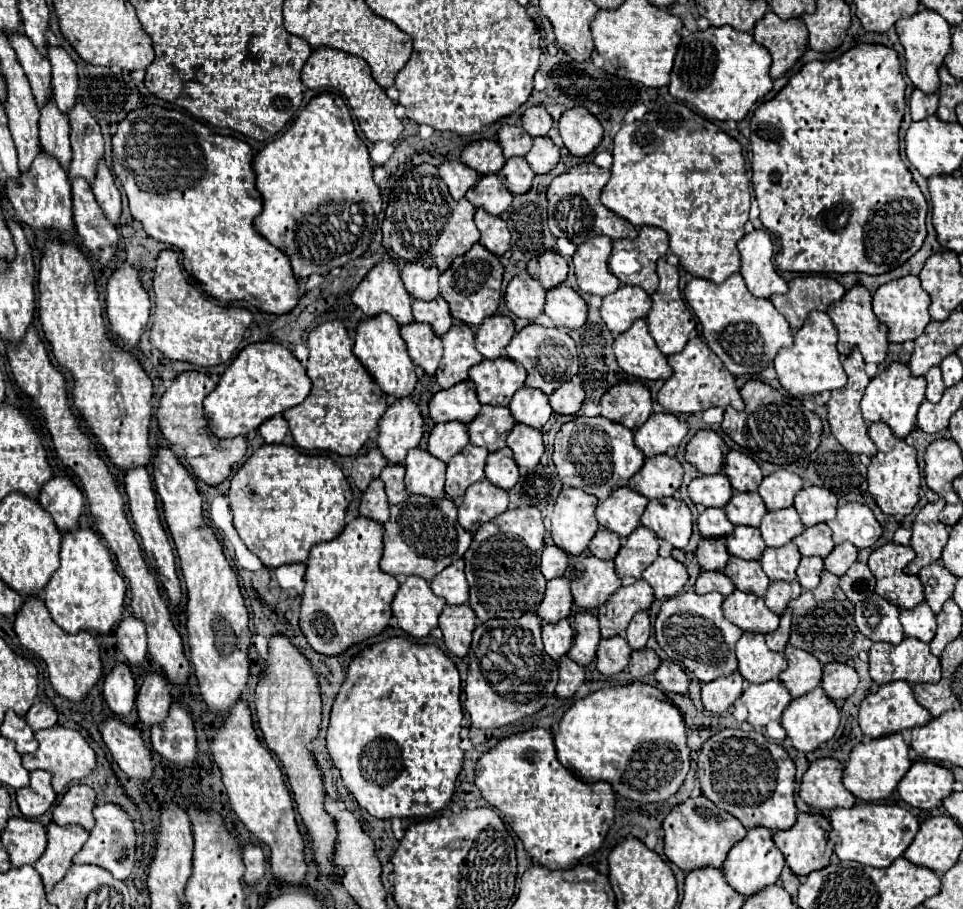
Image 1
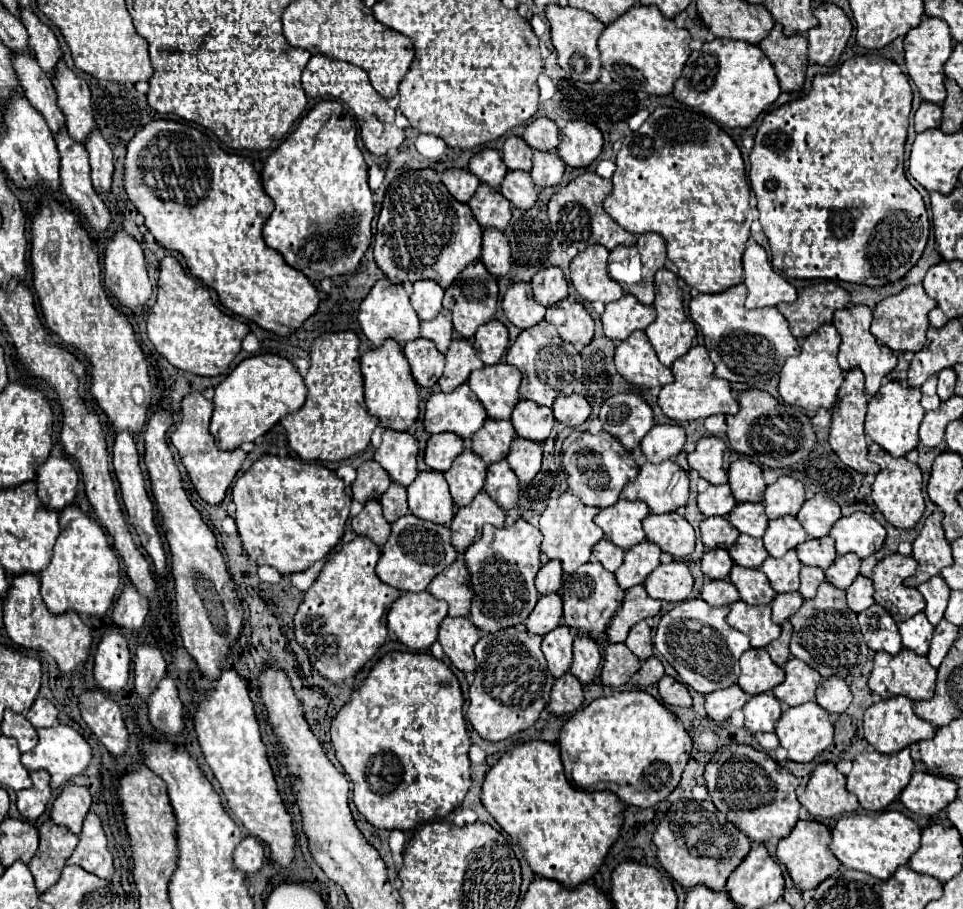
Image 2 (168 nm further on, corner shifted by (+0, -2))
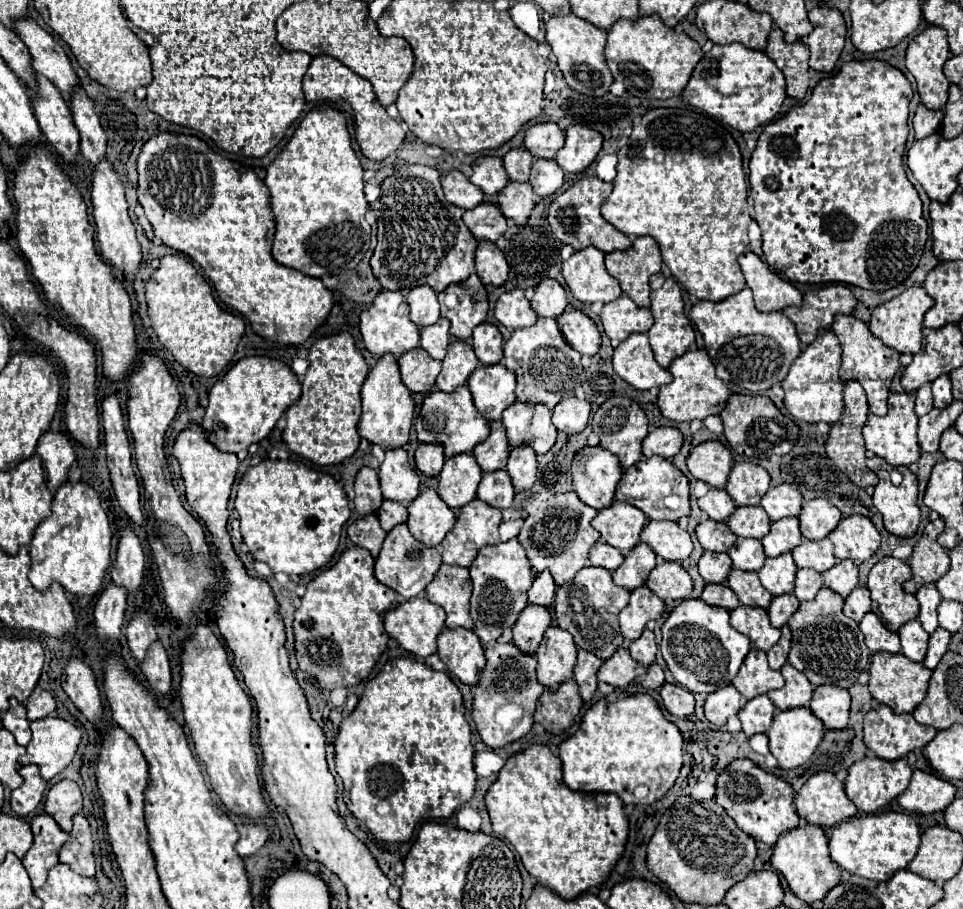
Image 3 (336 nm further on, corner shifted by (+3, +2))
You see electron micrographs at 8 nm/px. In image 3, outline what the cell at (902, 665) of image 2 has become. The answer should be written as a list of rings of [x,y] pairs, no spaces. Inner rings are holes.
[[[876,652],[872,656],[872,664],[870,664],[870,694],[890,706],[894,712],[902,714],[902,712],[912,712],[924,698],[928,692],[928,680],[932,676],[932,670],[928,670],[922,662],[912,662],[908,658],[904,658],[902,654],[890,654],[890,652]]]

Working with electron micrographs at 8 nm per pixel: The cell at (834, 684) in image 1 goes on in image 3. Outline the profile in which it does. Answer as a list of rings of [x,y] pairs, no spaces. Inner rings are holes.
[[[818,686],[812,694],[812,712],[826,724],[826,728],[844,728],[848,724],[850,694],[838,686]]]

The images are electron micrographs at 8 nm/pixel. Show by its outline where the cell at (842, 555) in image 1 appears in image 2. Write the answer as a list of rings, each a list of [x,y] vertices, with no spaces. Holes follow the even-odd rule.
[[[855,554],[839,556],[839,558],[835,560],[835,564],[825,570],[827,582],[833,584],[835,588],[847,590],[847,588],[853,584],[853,580],[857,578],[859,566],[861,566],[861,560],[859,560]]]

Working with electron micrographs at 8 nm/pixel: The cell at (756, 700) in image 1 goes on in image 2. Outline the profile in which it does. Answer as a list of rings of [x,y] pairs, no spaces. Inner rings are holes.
[[[759,694],[753,696],[745,706],[745,728],[753,734],[757,732],[773,732],[779,716],[781,716],[781,702],[773,694]]]

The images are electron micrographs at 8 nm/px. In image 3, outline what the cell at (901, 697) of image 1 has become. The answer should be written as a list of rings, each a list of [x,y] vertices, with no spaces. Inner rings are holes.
[[[880,704],[878,708],[872,708],[866,716],[864,716],[864,744],[878,756],[884,760],[896,760],[896,758],[904,758],[908,752],[912,752],[914,748],[922,748],[926,746],[934,736],[936,736],[936,728],[932,726],[922,726],[914,720],[912,714],[896,714],[890,706]]]

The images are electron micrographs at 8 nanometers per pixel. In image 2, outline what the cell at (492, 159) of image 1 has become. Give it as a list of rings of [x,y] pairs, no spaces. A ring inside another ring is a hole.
[[[481,150],[479,154],[475,154],[469,162],[469,172],[475,174],[483,184],[489,184],[491,188],[499,190],[505,174],[507,174],[507,166],[503,164],[501,156],[497,150]]]

